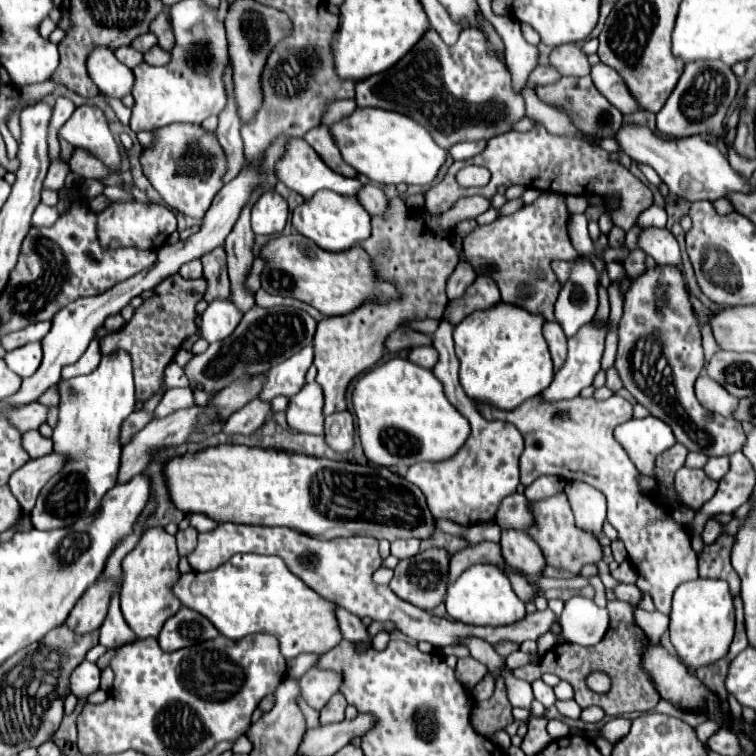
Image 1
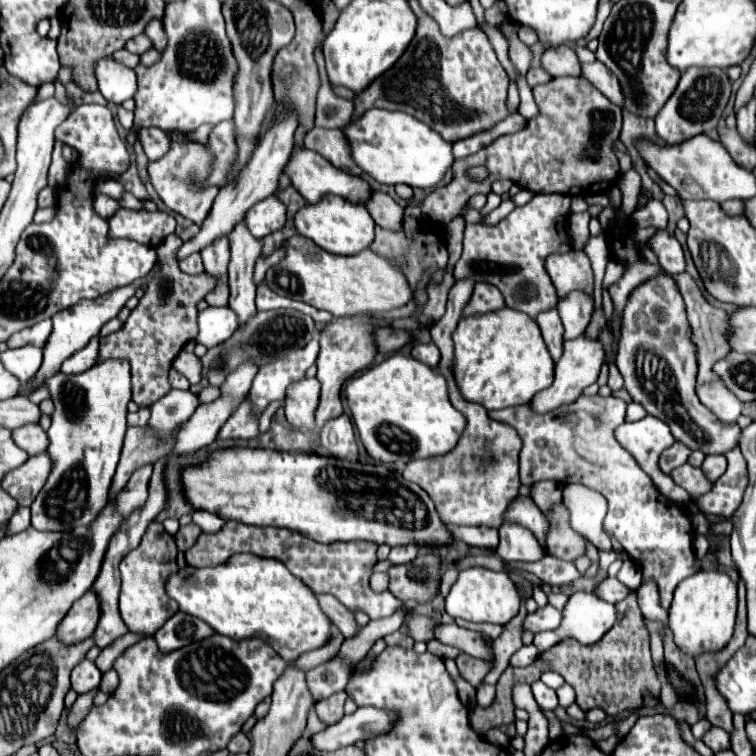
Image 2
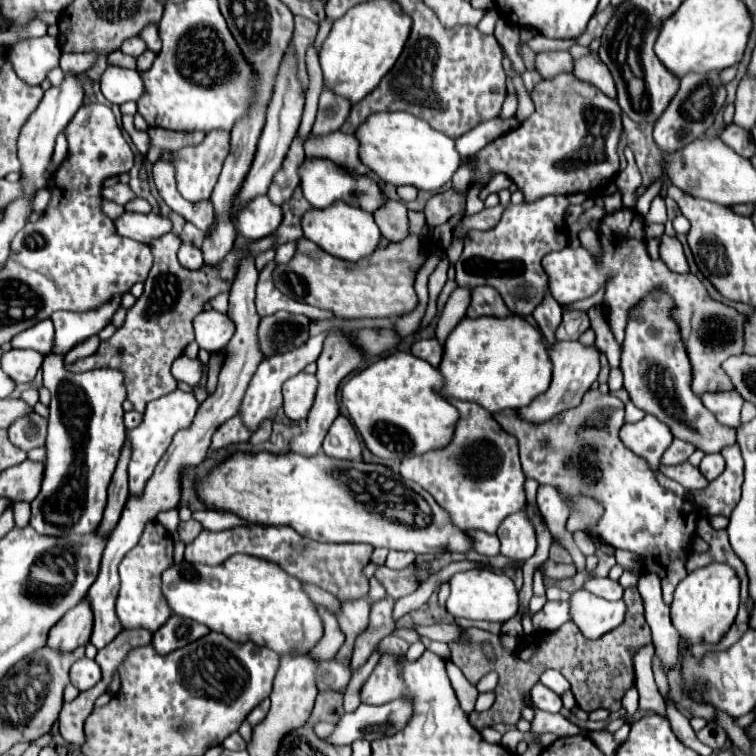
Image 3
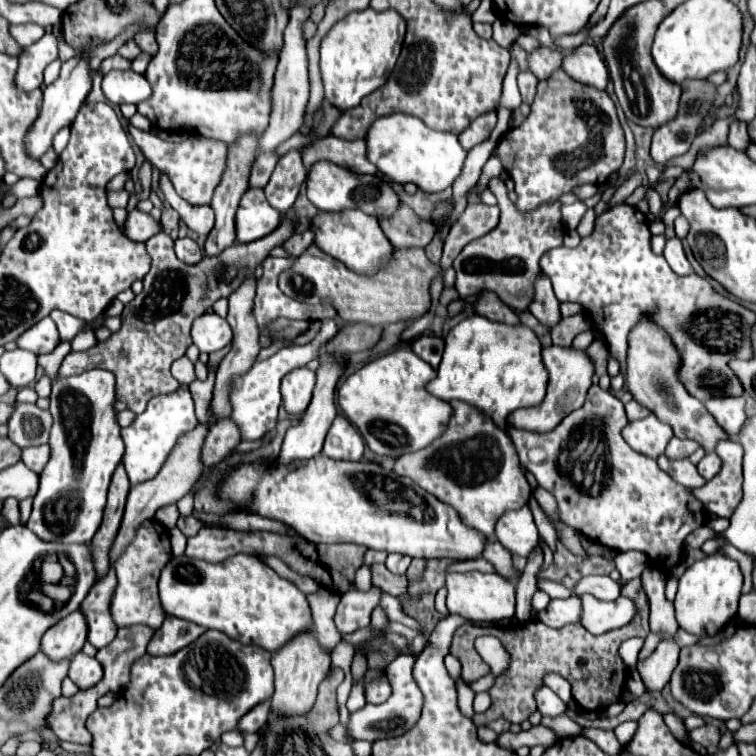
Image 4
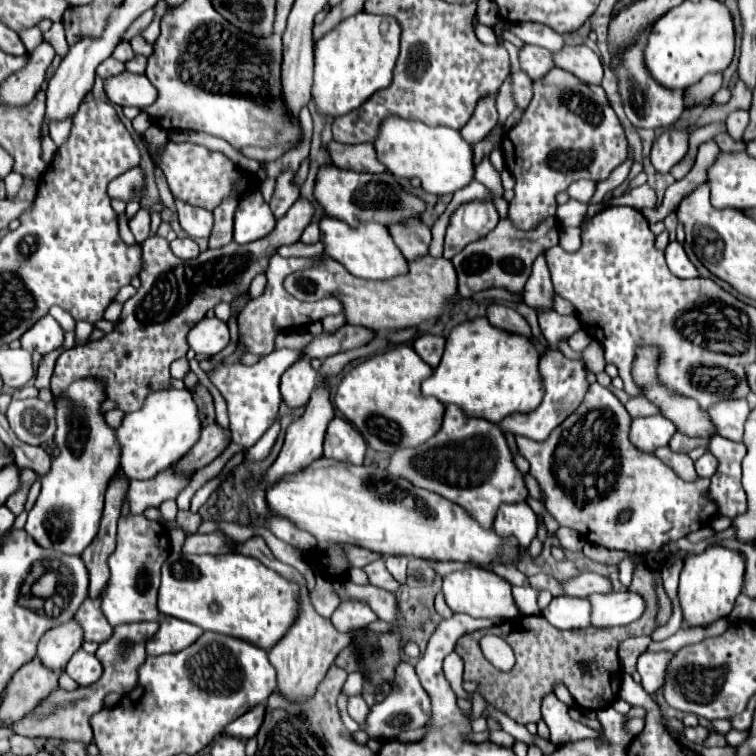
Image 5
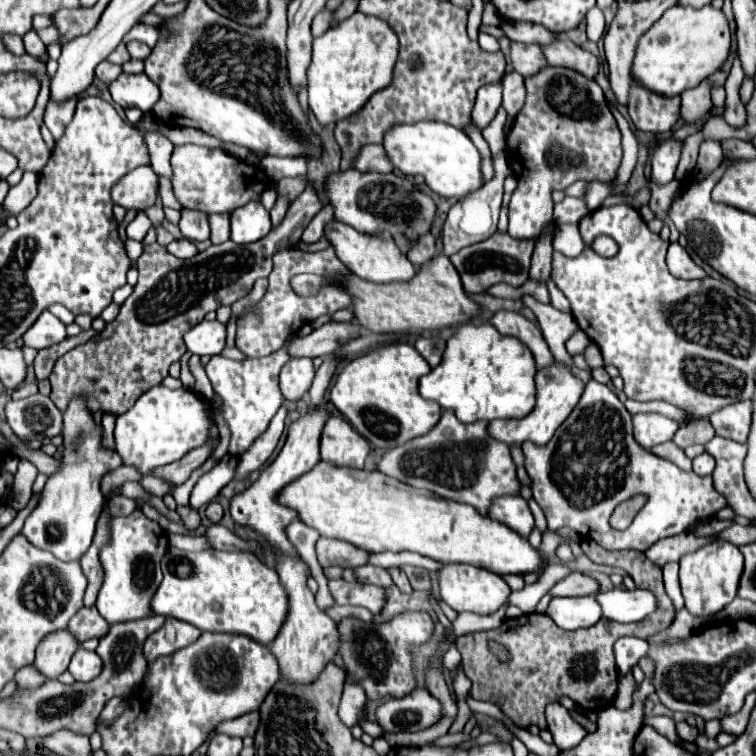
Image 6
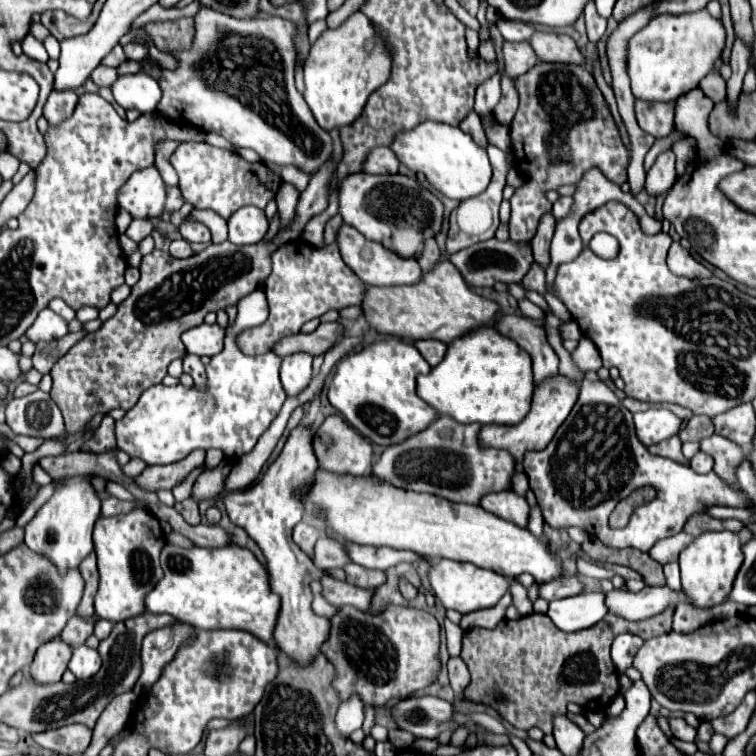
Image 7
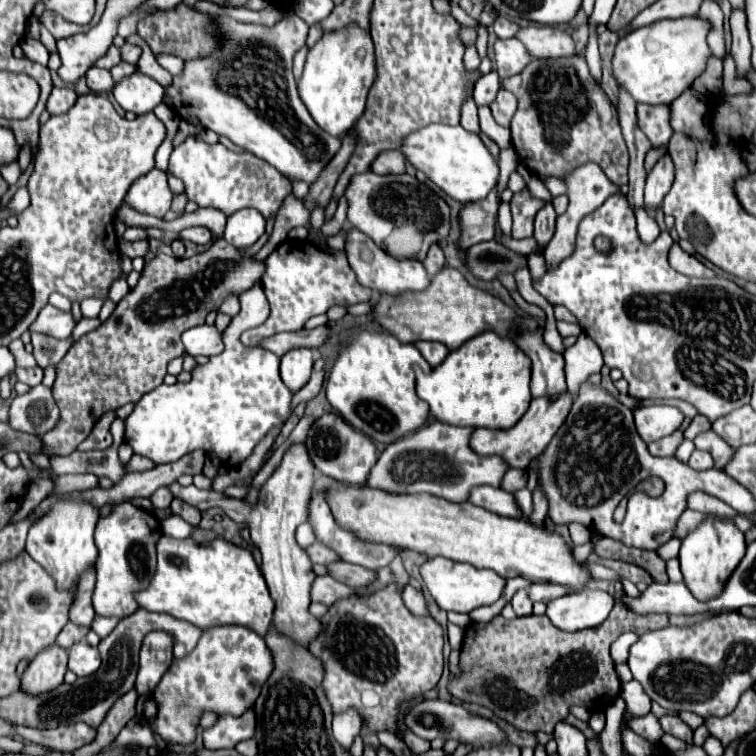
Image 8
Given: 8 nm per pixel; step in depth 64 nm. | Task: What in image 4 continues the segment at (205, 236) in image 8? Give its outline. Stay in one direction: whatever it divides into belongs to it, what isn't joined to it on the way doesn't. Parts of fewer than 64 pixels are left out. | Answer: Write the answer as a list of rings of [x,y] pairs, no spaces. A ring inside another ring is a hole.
[[[162,174],[162,178],[160,178],[160,188],[162,188],[162,192],[164,192],[168,204],[180,214],[180,220],[182,220],[192,232],[206,236],[206,234],[212,230],[212,226],[214,226],[214,212],[212,212],[210,206],[192,206],[192,204],[188,204],[186,200],[182,200],[182,198],[174,192],[174,188],[172,188],[172,184],[170,184],[170,180],[168,180],[168,176],[164,176],[164,174]]]

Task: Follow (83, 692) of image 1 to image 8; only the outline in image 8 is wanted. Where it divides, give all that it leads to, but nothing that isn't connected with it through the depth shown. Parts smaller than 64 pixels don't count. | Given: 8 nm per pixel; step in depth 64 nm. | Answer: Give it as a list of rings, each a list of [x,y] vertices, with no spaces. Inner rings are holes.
[[[86,640],[76,642],[68,650],[68,668],[76,676],[90,676],[100,668],[100,654],[98,648],[90,646]]]

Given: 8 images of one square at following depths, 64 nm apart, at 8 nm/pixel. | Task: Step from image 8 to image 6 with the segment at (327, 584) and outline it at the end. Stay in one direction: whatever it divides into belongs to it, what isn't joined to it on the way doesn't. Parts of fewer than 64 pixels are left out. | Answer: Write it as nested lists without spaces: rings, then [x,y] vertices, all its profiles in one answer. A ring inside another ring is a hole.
[[[330,580],[328,582],[330,594],[336,604],[344,606],[364,606],[372,614],[378,614],[384,606],[384,590],[380,586],[366,586],[358,582],[346,580]]]

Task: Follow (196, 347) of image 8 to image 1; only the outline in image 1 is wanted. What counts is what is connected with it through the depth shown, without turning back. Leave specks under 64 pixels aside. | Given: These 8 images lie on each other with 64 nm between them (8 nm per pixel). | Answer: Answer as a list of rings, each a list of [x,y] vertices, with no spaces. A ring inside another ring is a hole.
[[[230,300],[210,302],[202,314],[200,338],[204,338],[208,344],[224,340],[234,332],[240,318],[242,318],[242,312]]]

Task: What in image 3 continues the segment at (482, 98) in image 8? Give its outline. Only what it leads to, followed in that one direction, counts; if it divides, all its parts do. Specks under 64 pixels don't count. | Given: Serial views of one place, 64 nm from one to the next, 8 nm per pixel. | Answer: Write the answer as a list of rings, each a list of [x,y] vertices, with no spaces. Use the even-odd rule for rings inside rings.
[[[500,118],[484,120],[484,122],[476,124],[464,136],[456,138],[456,150],[464,158],[466,156],[472,156],[474,152],[482,150],[486,144],[490,144],[492,140],[496,140],[498,136],[502,136],[504,132],[508,132],[508,130],[512,130],[516,126],[518,126],[518,120],[516,118],[510,118],[510,120],[500,120]]]

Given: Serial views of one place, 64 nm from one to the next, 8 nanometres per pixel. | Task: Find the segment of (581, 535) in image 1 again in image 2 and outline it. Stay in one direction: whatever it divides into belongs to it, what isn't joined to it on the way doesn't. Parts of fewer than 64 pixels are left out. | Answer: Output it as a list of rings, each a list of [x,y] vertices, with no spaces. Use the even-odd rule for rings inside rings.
[[[564,504],[556,506],[550,514],[550,532],[546,538],[546,552],[554,558],[574,562],[584,554],[584,538],[576,534],[568,524],[568,510]]]

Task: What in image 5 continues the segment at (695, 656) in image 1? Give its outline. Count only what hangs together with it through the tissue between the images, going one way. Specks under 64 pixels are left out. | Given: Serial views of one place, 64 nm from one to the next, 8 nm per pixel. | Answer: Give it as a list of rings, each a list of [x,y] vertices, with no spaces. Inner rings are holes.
[[[716,544],[710,546],[704,554],[688,556],[680,572],[680,588],[678,588],[684,620],[688,620],[690,626],[706,626],[722,616],[728,616],[736,596],[742,590],[742,578],[744,578],[744,560],[736,550]]]

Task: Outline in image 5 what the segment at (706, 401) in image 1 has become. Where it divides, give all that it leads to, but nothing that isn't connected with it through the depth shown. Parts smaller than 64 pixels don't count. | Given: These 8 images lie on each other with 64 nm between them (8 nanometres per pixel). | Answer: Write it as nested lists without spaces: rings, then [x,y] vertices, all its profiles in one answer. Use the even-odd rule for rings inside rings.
[[[746,398],[744,400],[718,402],[708,410],[708,414],[710,414],[710,420],[716,428],[716,434],[730,438],[734,442],[742,442],[744,424],[746,424],[748,414],[750,414]]]

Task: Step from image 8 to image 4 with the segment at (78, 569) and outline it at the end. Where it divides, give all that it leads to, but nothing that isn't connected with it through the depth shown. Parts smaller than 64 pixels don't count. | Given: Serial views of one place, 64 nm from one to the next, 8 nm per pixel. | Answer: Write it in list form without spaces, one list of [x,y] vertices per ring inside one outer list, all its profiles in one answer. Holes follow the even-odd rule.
[[[60,342],[58,348],[46,356],[38,356],[38,364],[52,378],[50,394],[50,414],[54,418],[50,432],[50,462],[40,474],[40,488],[34,496],[34,508],[26,526],[44,542],[64,542],[64,544],[88,544],[102,522],[102,510],[106,504],[106,492],[110,478],[124,454],[124,442],[120,438],[120,426],[116,424],[114,402],[114,376],[106,370],[90,370],[80,376],[56,380],[62,358],[70,352],[70,342]]]

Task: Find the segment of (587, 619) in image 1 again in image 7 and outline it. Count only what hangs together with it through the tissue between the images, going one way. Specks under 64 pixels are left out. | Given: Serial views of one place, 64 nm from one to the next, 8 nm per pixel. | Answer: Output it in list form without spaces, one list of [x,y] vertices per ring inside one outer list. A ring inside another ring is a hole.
[[[646,586],[644,590],[632,594],[628,590],[612,590],[606,594],[608,610],[628,618],[628,620],[644,620],[664,612],[668,606],[676,608],[680,604],[692,604],[686,598],[684,590],[672,590],[668,586]]]

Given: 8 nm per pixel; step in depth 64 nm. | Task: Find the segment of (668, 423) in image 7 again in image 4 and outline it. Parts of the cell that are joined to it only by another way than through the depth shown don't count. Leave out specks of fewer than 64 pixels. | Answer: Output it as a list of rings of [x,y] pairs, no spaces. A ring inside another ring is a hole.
[[[650,414],[642,420],[630,422],[622,430],[622,436],[632,448],[636,448],[636,452],[646,454],[650,458],[658,458],[666,450],[666,444],[674,436],[674,432],[666,422]]]

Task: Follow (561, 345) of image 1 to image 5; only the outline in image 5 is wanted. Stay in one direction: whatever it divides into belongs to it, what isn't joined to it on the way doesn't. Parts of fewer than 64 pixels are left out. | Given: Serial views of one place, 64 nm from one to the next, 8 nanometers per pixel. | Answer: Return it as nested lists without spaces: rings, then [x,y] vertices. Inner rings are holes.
[[[542,252],[532,264],[532,274],[524,288],[524,302],[530,308],[552,308],[552,292],[546,254]]]

